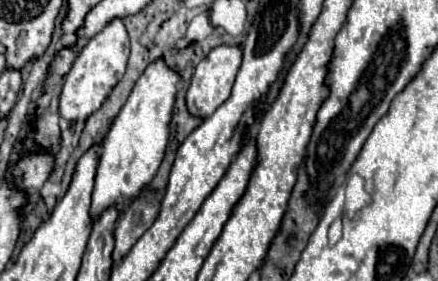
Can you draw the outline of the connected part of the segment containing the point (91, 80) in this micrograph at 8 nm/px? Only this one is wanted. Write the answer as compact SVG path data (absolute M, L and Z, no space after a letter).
M120 18L108 22L90 42L80 50L74 66L64 78L60 94L60 116L66 120L86 120L108 98L110 90L126 72L126 60L130 54L130 38Z

